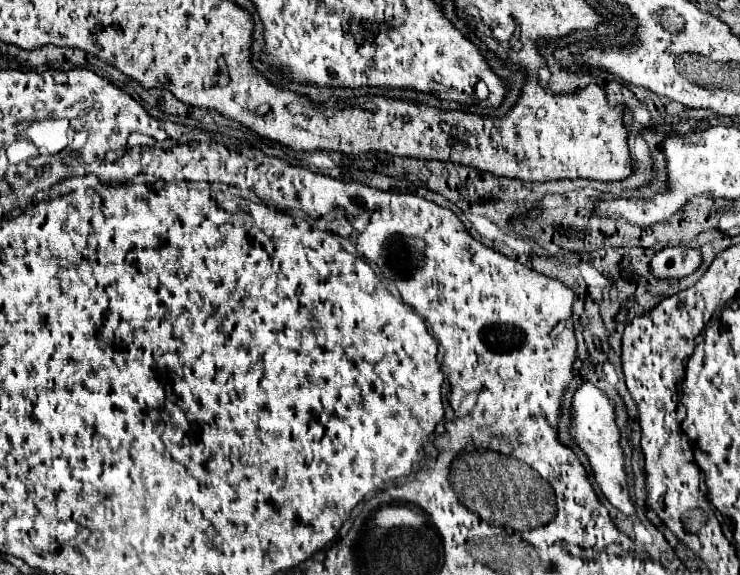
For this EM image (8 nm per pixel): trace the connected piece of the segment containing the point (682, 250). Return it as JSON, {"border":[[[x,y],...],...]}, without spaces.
{"border":[[[666,247],[652,257],[652,273],[660,279],[676,277],[682,279],[694,273],[702,263],[702,253],[688,247]]]}

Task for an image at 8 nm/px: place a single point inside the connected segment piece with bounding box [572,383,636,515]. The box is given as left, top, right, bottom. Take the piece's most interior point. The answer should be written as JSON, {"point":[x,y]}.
{"point":[594,428]}

